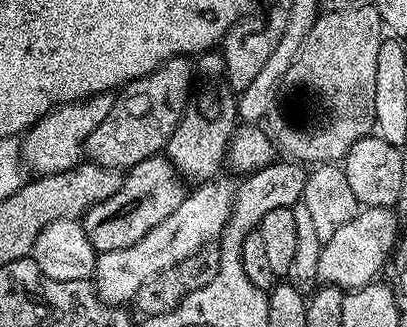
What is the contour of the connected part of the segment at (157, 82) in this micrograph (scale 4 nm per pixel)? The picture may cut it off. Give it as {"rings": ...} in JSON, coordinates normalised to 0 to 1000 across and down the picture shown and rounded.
{"rings":[[[418,174],[366,229],[302,263],[290,275],[268,355],[219,413],[211,489],[248,511],[310,523],[349,489],[398,471],[457,339],[472,294],[472,245],[472,177]]]}

